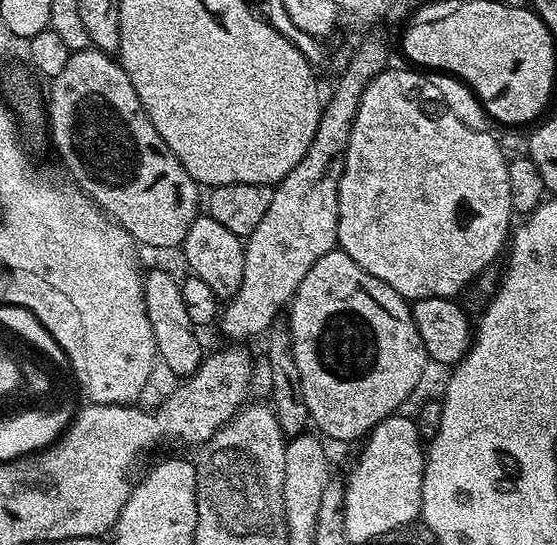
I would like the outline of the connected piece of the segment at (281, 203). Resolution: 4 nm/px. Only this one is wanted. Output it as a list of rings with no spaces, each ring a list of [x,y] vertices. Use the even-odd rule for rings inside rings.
[[[365,39],[353,51],[349,64],[341,71],[337,84],[333,87],[329,99],[324,100],[323,110],[319,117],[319,129],[315,129],[315,137],[311,137],[311,145],[307,145],[307,153],[303,153],[303,161],[287,173],[281,182],[273,187],[271,205],[263,221],[259,221],[257,228],[244,240],[245,260],[243,261],[243,285],[233,298],[224,304],[219,315],[221,331],[229,341],[245,341],[256,335],[264,336],[273,326],[277,315],[286,310],[287,304],[299,289],[303,277],[311,270],[311,265],[319,261],[328,251],[338,246],[337,230],[339,229],[339,181],[345,164],[345,150],[347,141],[351,141],[351,125],[355,121],[355,113],[359,109],[359,101],[363,97],[363,89],[380,71],[386,70],[389,51],[377,39]]]

